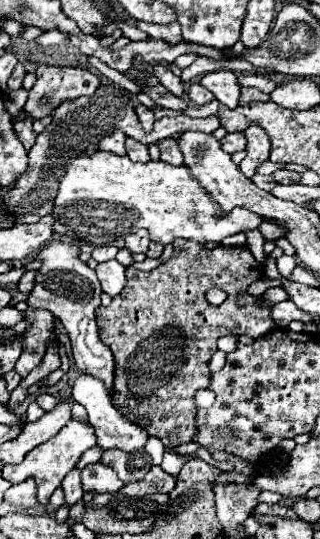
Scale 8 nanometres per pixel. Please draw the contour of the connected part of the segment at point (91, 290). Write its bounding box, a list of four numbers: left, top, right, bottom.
[27,241,113,389]

